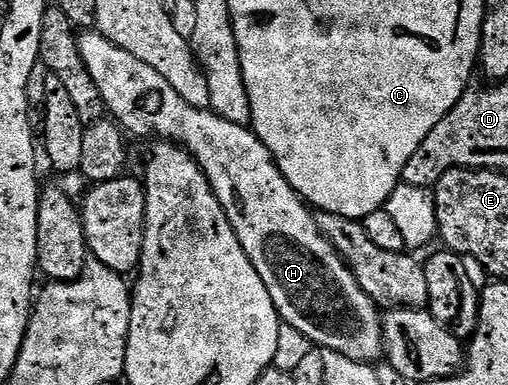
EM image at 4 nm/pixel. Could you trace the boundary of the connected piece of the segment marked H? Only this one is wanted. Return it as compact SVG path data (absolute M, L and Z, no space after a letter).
M84 31L79 34L79 38L82 63L86 63L86 71L90 71L94 78L111 120L133 138L167 139L173 145L179 145L196 160L198 167L202 167L234 227L234 235L238 235L238 243L242 243L242 251L246 251L250 263L254 263L254 271L258 271L262 283L266 283L266 291L270 291L270 299L274 299L274 307L281 322L300 331L313 346L321 350L330 349L358 361L379 362L385 356L381 306L376 305L374 299L366 295L366 291L362 291L358 279L354 279L340 253L320 234L313 210L297 195L294 187L286 183L270 151L251 128L230 123L230 119L222 119L211 108L194 107L194 103L170 87L170 83L166 83L166 79L162 79L162 75L158 75L150 63L142 63L142 59L110 43L110 39L103 37L100 32Z

